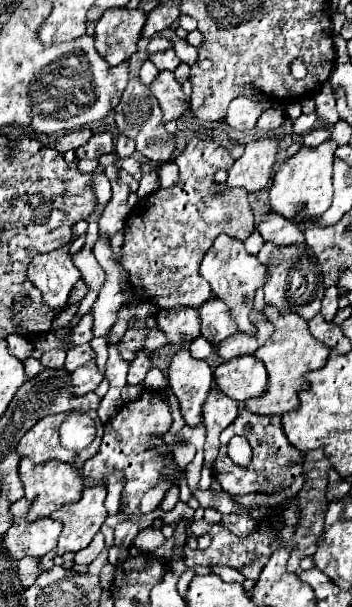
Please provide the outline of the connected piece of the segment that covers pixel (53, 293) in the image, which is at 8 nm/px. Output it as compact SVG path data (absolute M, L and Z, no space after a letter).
M72 242L54 252L36 254L28 266L28 280L42 292L42 302L50 310L64 308L70 290L80 278L80 270L72 262L74 256L68 250L70 246Z

